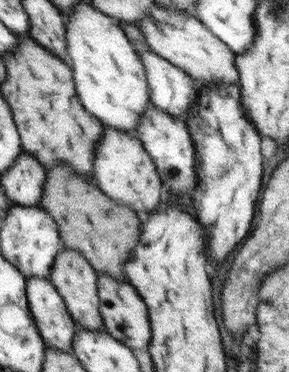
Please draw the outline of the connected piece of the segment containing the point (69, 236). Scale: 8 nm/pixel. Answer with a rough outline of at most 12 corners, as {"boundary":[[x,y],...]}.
{"boundary":[[67,164],[47,172],[40,207],[67,249],[127,281],[141,235],[129,206]]}

